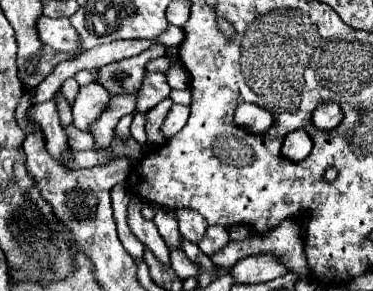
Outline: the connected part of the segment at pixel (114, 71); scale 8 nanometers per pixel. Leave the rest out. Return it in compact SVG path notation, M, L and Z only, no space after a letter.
M156 44L152 46L150 50L134 56L134 58L126 58L122 62L114 62L114 64L108 64L108 66L102 66L98 72L96 72L96 82L100 86L104 86L110 96L116 96L116 94L134 94L140 84L142 84L142 78L146 74L146 62L152 60L152 58L158 58L158 56L164 56L166 48Z

